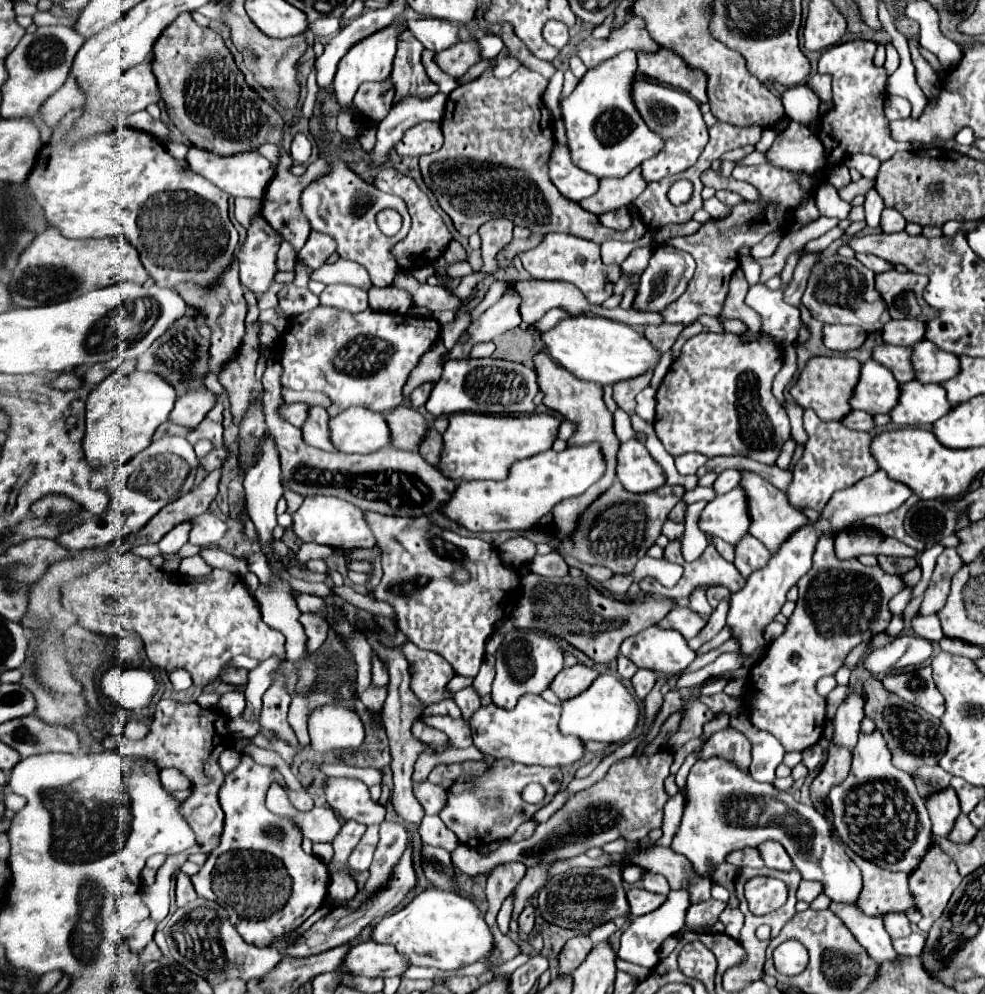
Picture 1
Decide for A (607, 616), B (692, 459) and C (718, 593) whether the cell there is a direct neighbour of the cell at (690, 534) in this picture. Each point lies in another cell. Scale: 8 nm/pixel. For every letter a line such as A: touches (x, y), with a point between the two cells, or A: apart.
A: apart
B: apart
C: apart

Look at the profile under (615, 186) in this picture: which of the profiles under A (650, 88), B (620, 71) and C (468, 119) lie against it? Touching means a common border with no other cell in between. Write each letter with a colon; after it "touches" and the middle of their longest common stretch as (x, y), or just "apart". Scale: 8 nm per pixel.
A: touches (643, 175)
B: touches (619, 177)
C: touches (587, 210)

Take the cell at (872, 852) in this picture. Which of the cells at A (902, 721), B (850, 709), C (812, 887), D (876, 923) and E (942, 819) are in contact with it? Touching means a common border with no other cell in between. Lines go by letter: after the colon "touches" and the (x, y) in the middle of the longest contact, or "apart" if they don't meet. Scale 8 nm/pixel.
A: touches (890, 753)
B: touches (857, 740)
C: apart
D: apart
E: touches (929, 816)

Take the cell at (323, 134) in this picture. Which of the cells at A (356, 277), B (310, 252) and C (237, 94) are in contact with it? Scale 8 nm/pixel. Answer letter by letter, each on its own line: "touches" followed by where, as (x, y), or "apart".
A: touches (359, 264)
B: touches (328, 237)
C: apart

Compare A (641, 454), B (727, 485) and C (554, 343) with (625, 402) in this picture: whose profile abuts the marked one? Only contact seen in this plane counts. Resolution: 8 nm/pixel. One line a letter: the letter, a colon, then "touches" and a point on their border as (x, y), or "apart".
A: apart
B: apart
C: touches (633, 377)

